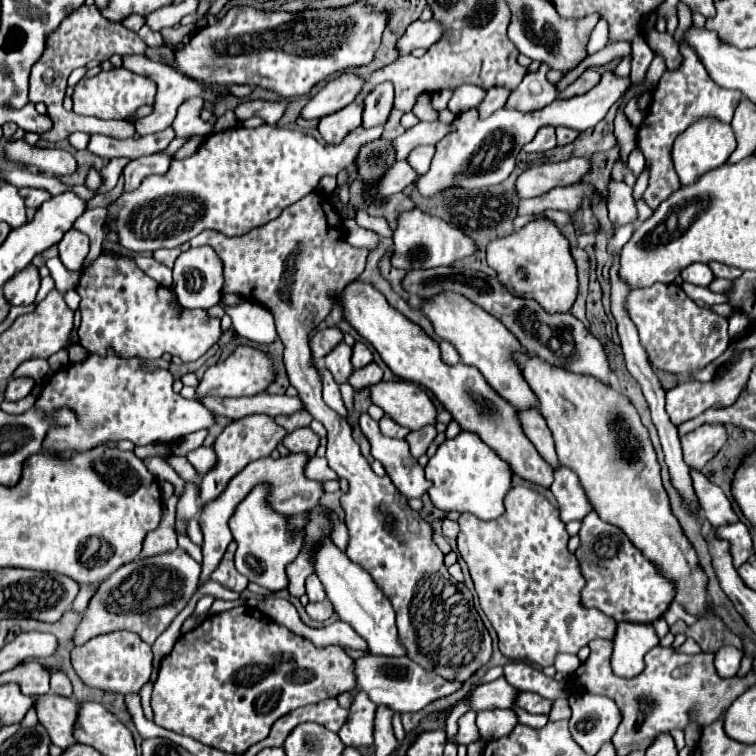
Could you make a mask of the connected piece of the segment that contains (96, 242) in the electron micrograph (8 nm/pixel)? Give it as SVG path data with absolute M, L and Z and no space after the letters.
M92 208L80 216L80 232L88 234L88 238L92 242L90 250L102 252L102 240L106 238L102 232L104 222L108 222L108 210L106 208Z

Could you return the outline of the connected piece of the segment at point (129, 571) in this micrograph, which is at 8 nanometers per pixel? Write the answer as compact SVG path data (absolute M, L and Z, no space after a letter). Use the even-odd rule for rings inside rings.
M184 548L128 562L120 566L104 582L100 582L94 598L88 604L82 624L74 634L74 642L84 644L98 634L108 634L114 630L130 630L136 632L146 644L154 644L154 640L170 626L170 622L178 616L178 612L184 610L184 606L196 592L198 584L200 584L200 564ZM152 618L156 618L156 622L150 626Z

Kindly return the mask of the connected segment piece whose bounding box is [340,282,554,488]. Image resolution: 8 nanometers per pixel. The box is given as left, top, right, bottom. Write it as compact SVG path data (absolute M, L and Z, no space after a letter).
M352 282L344 288L340 296L344 300L344 318L376 348L380 358L398 378L428 388L452 414L462 430L478 434L486 446L490 446L502 460L508 462L512 474L538 486L548 488L552 484L554 470L548 466L548 462L540 458L538 450L532 446L532 442L528 442L524 430L520 430L516 408L506 398L496 394L496 390L488 388L488 382L480 374L480 370L462 362L458 362L456 366L444 364L440 360L438 342L432 340L418 324L410 322L406 316L394 310L374 286Z

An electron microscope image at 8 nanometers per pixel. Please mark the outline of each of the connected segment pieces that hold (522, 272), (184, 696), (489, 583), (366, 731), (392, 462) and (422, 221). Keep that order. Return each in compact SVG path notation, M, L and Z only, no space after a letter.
M544 216L530 220L514 234L490 242L486 258L512 294L538 300L550 314L572 308L578 294L578 270L568 240L552 220Z
M236 606L208 616L194 630L182 634L172 652L162 658L152 690L154 722L176 734L190 736L206 746L242 754L268 736L270 726L284 714L354 688L354 660L338 646L316 648L250 606Z
M526 486L512 488L504 498L504 514L496 520L480 520L468 512L458 518L458 552L468 564L470 576L474 580L480 606L494 626L500 652L512 660L528 660L538 666L552 666L558 652L576 654L594 638L612 638L616 630L616 620L608 618L596 608L584 608L580 602L580 592L584 588L584 578L580 574L574 554L568 554L568 532L560 520L558 508L554 508L542 494Z
M354 694L352 706L348 708L348 720L338 730L340 740L346 746L370 746L374 712L376 712L376 704L370 702L366 694Z
M360 414L358 426L370 440L372 456L384 464L394 486L406 498L420 498L430 488L430 482L424 478L424 468L410 454L408 444L404 440L382 436L376 420L372 420L368 414Z
M420 208L400 214L398 228L394 230L392 238L394 238L392 264L402 270L448 266L448 264L454 264L454 262L478 252L478 246L472 242L472 238L468 238L468 234L464 234L460 228L456 228L436 216L422 212Z

